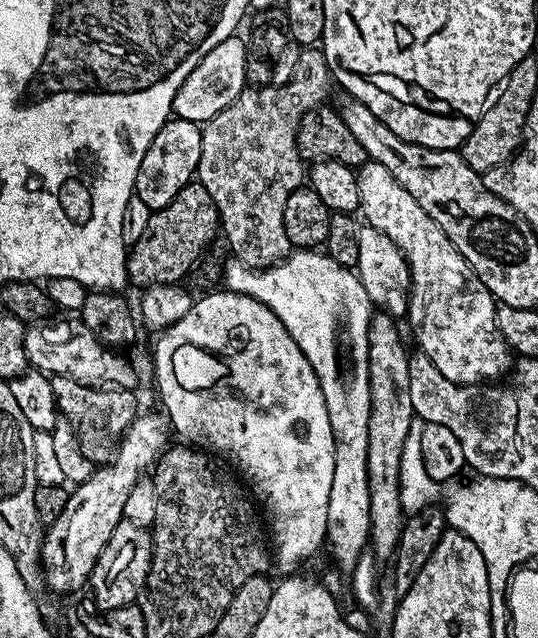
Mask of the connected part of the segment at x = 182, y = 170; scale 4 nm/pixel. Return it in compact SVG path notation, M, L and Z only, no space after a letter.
M173 116L161 127L158 135L154 135L154 143L150 143L150 147L146 147L146 155L142 155L142 167L138 167L138 175L136 176L136 192L135 196L142 199L146 203L146 207L155 211L166 207L178 195L178 191L182 191L182 187L186 187L195 178L196 168L198 167L198 159L202 155L202 129L197 122L187 121L178 116Z

